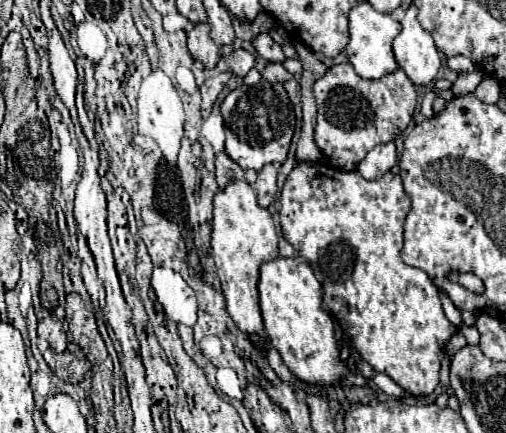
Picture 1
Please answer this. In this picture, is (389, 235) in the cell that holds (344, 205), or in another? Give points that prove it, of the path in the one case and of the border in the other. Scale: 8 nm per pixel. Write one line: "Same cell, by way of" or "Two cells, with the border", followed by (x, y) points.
Same cell, by way of (388, 239)

